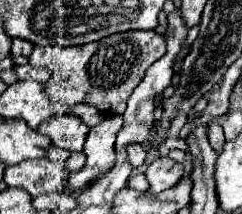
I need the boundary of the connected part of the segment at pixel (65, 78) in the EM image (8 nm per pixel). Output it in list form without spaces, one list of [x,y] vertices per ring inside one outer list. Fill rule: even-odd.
[[[124,31],[104,37],[94,43],[78,47],[34,47],[30,65],[44,67],[52,73],[44,85],[46,95],[60,105],[60,111],[68,111],[72,105],[88,103],[106,115],[124,113],[126,101],[134,87],[142,81],[144,71],[166,53],[166,41],[156,31]]]

